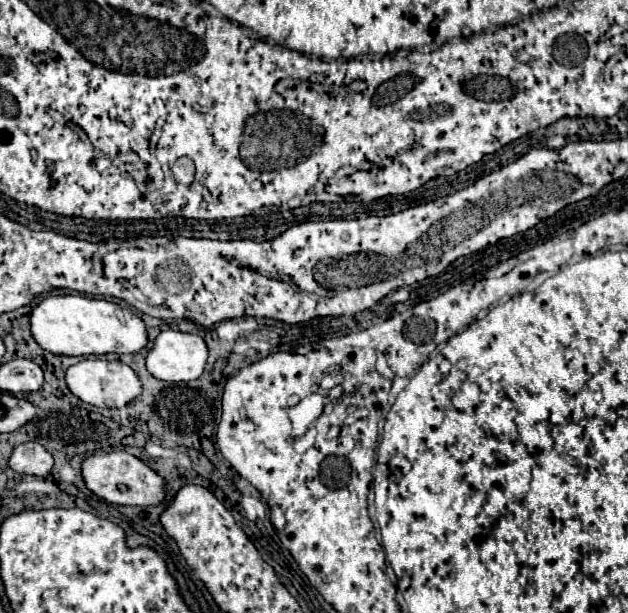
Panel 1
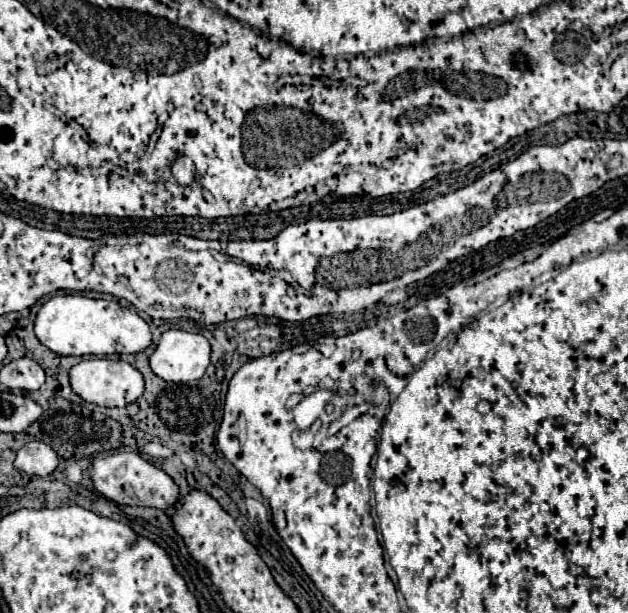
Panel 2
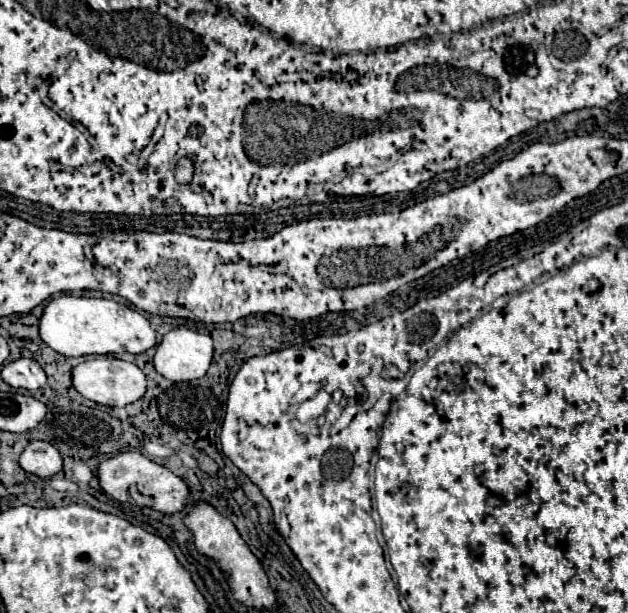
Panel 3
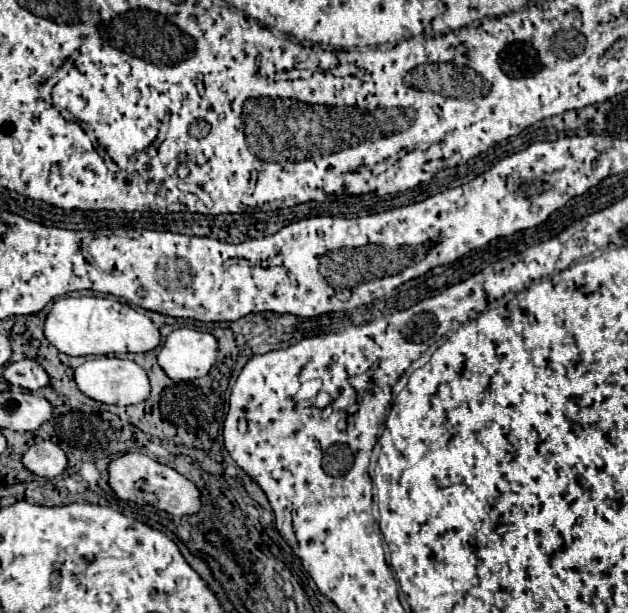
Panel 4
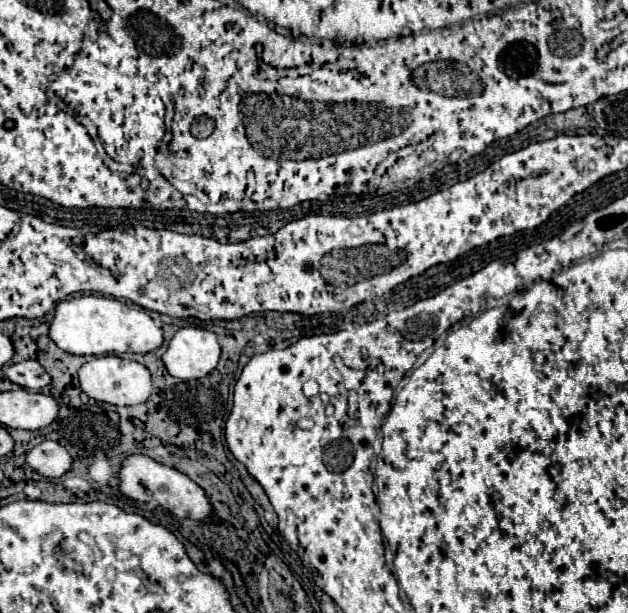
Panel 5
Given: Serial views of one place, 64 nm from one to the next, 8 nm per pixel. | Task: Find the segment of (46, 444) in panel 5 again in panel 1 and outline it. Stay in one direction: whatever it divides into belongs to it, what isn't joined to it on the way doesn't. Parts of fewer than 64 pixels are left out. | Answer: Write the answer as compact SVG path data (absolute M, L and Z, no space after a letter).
M26 442L14 448L10 458L10 468L18 474L48 476L54 468L52 454L38 442Z

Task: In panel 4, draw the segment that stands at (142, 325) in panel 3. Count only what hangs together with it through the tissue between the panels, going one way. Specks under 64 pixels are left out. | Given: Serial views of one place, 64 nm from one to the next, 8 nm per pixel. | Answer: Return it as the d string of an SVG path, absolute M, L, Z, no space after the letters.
M102 296L58 298L46 316L44 336L68 356L102 356L124 352L148 352L160 344L160 330L136 308Z

